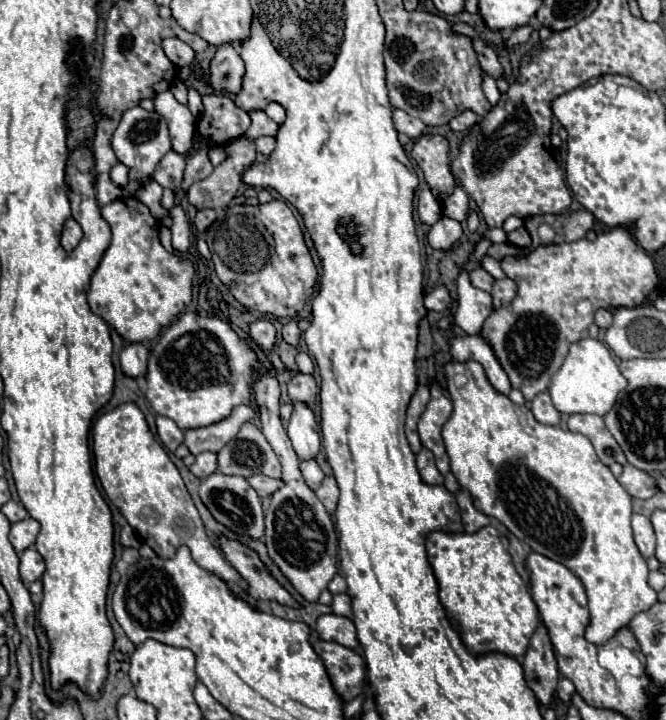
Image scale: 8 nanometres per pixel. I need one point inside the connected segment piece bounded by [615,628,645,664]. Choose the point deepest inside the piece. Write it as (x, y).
(624, 638)

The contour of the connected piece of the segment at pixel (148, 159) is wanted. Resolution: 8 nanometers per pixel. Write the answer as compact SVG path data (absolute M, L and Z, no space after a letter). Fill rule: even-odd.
M141 106L127 110L121 118L121 126L117 128L117 134L113 134L113 150L119 162L129 166L131 182L149 182L157 162L171 150L171 140L169 140L165 118L157 114L155 110L147 112Z

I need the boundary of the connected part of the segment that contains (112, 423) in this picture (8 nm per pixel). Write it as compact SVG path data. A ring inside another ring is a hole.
M123 404L97 418L93 425L93 457L96 476L107 498L119 508L139 538L161 558L173 558L179 546L189 546L193 560L229 584L231 592L249 602L249 584L215 548L201 516L185 488L185 482L169 460L160 441L149 432L143 412L137 404Z

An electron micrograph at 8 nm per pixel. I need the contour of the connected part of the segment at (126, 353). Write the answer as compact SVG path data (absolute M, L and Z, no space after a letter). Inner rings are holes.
M127 344L119 356L121 370L129 378L143 376L147 372L147 348L143 344Z

